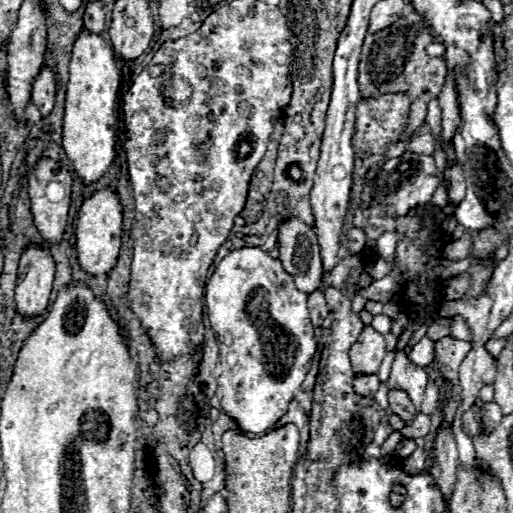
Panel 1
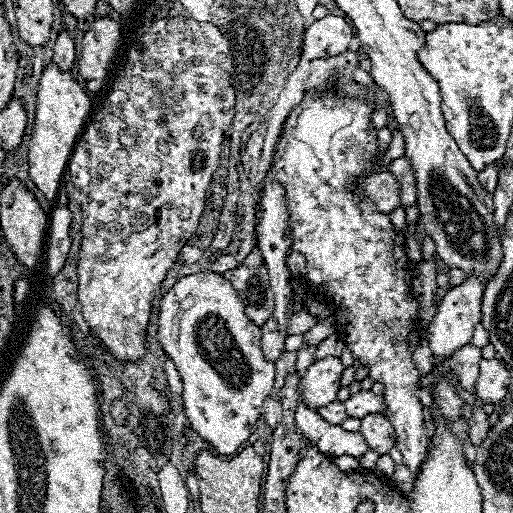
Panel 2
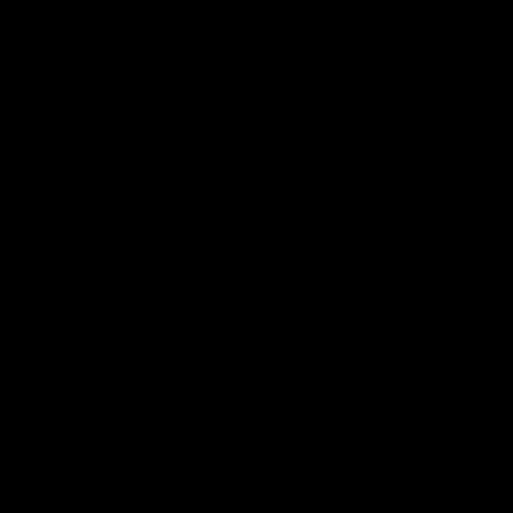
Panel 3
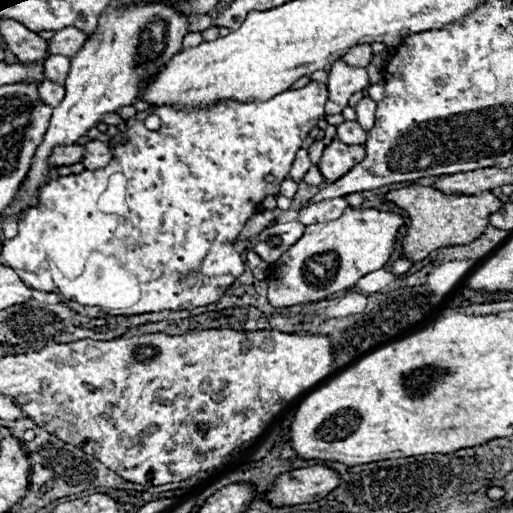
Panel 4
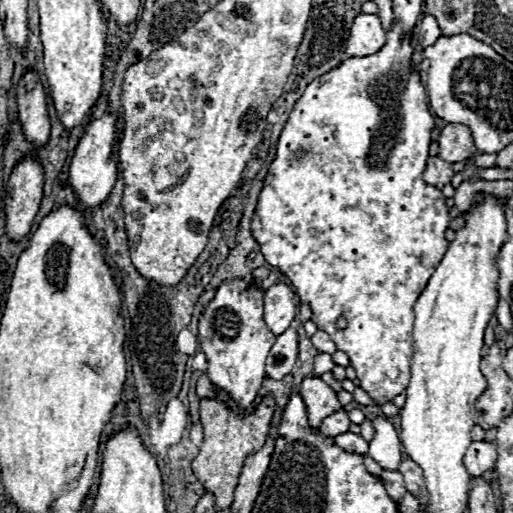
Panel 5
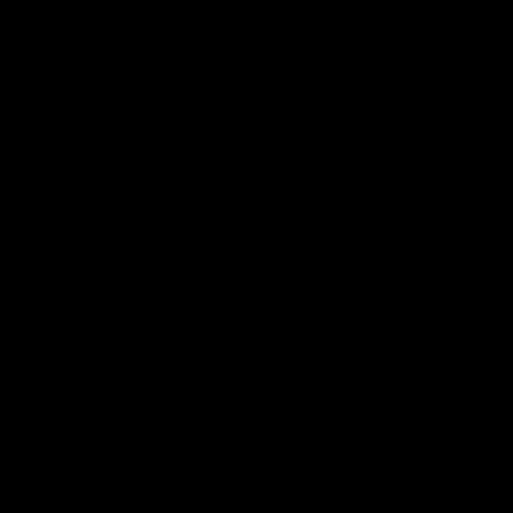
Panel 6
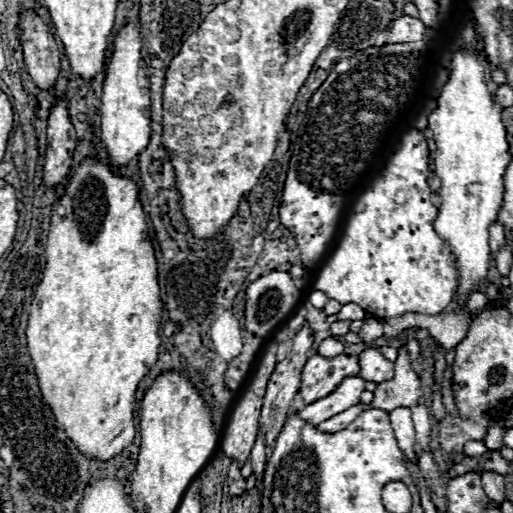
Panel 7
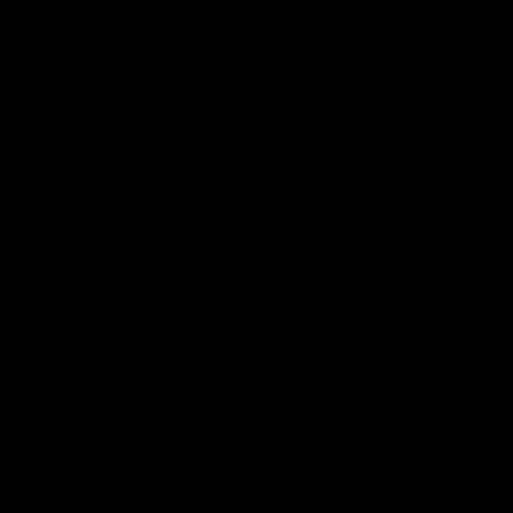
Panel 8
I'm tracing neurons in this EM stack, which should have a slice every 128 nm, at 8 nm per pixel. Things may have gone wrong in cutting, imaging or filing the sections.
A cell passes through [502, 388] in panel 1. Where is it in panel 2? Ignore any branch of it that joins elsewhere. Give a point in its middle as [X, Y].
[480, 428]

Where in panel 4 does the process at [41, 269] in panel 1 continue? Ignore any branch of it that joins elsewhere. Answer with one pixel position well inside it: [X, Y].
[307, 484]

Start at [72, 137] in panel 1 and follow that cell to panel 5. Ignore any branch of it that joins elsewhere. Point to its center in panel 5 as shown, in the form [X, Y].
[74, 31]

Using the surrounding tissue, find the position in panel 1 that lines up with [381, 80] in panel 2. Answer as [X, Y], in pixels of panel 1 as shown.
[435, 63]

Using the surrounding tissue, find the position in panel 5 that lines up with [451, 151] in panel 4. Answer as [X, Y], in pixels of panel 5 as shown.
[282, 497]

